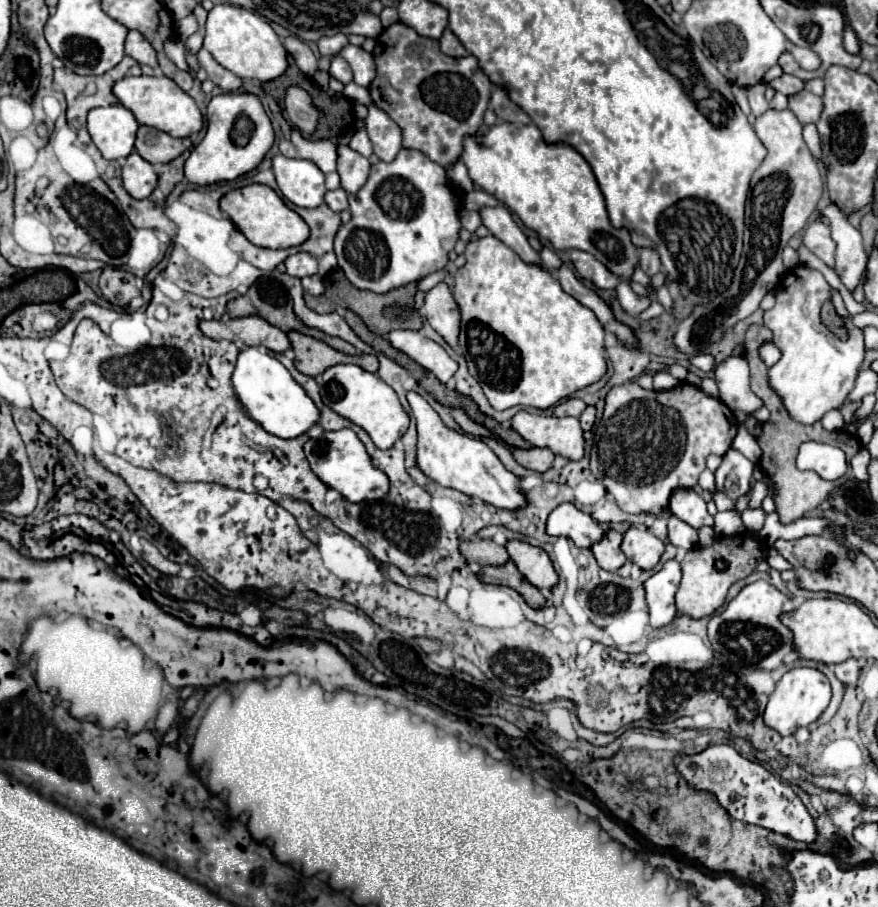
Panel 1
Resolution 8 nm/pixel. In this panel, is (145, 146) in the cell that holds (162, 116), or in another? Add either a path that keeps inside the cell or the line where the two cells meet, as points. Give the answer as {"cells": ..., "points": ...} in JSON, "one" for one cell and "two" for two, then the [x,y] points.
{"cells":"two","points":[[141,125],[152,126],[152,128],[167,132],[174,138],[190,137]]}

